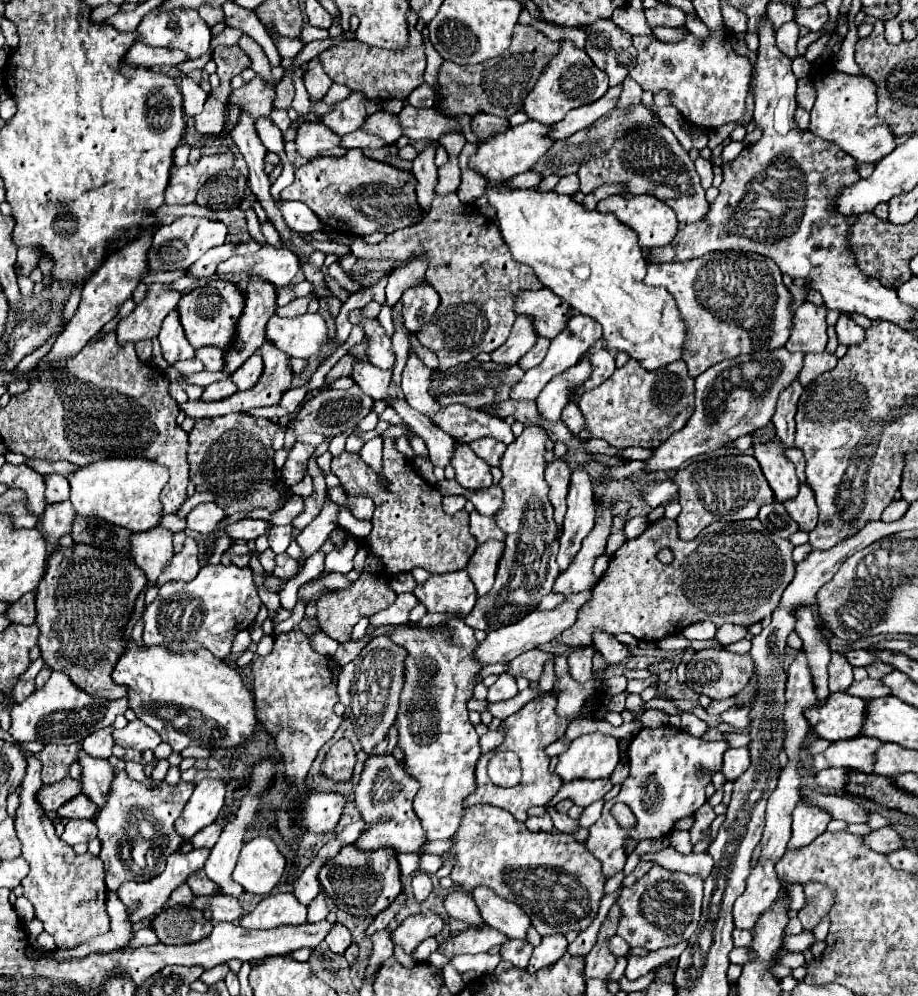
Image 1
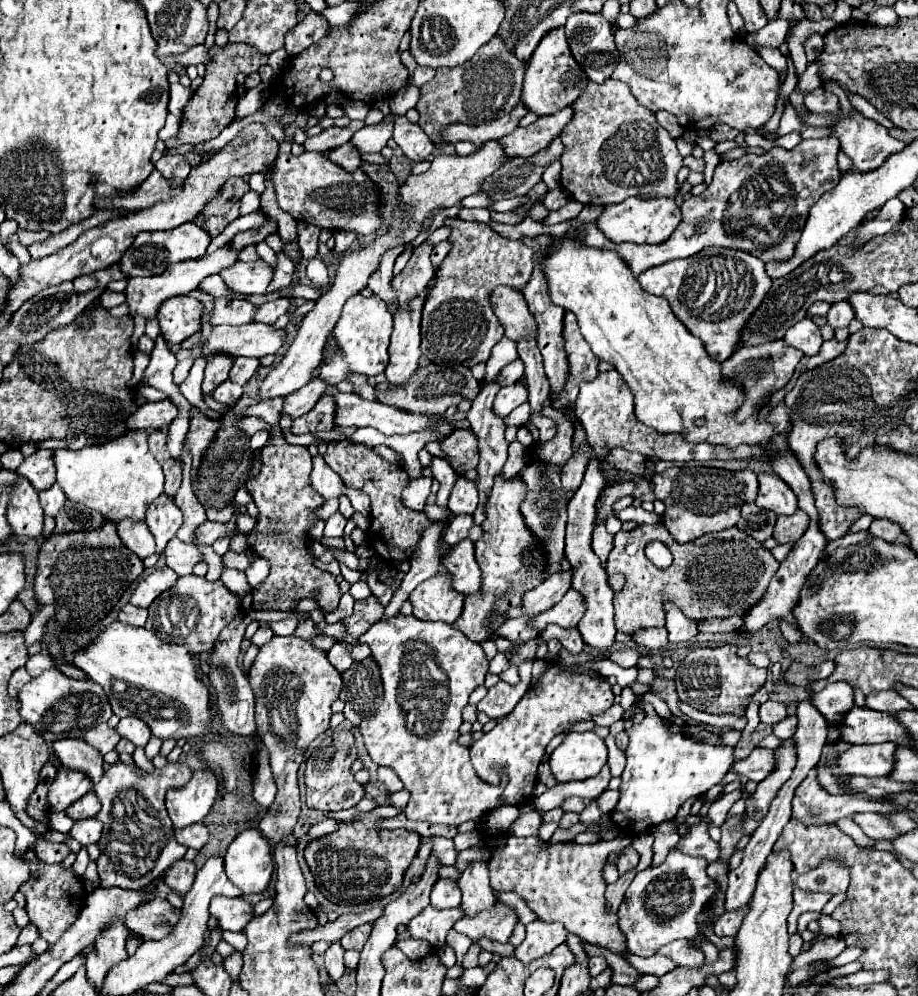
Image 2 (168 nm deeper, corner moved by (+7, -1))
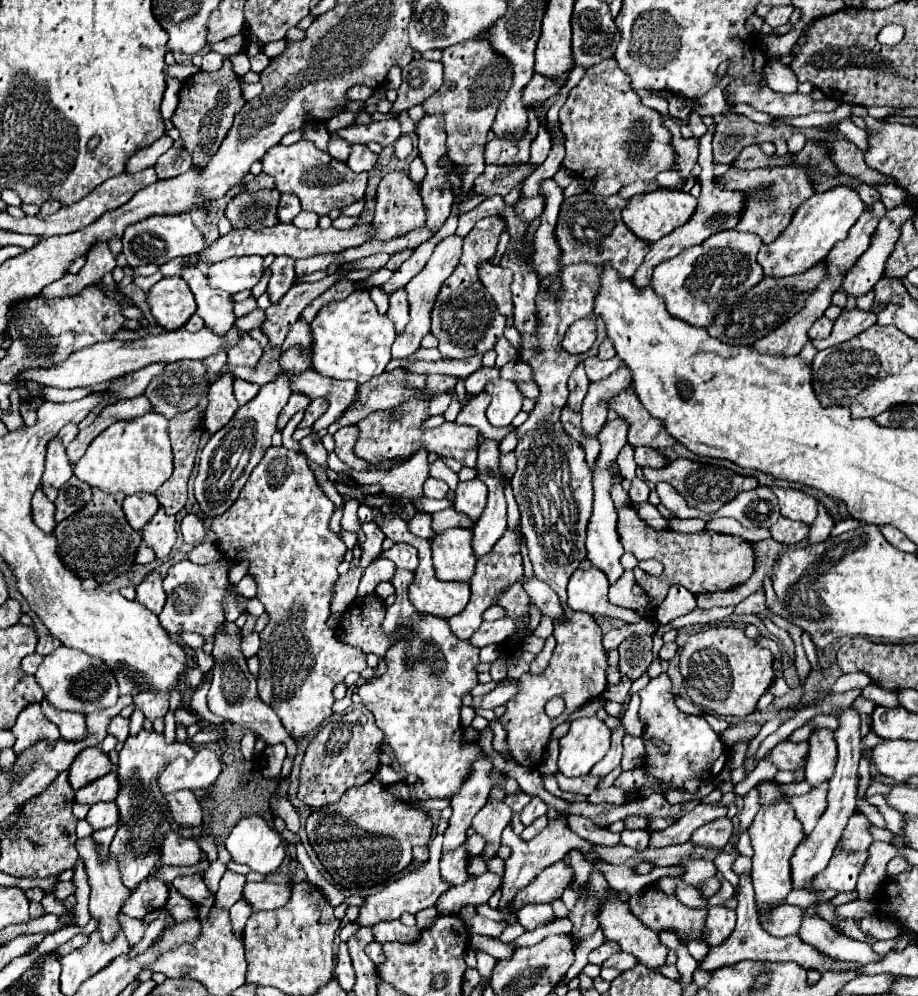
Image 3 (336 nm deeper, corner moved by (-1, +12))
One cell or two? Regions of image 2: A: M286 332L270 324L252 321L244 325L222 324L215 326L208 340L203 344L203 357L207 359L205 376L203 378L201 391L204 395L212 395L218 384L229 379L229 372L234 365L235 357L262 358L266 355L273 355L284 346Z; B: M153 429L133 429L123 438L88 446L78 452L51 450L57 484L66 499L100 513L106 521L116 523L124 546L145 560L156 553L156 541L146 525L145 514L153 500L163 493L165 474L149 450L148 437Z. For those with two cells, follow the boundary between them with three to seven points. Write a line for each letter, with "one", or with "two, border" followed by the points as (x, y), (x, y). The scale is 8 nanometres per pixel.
A: two, border (234, 357), (224, 351), (215, 351), (206, 358)
B: two, border (144, 521), (123, 518), (116, 523)

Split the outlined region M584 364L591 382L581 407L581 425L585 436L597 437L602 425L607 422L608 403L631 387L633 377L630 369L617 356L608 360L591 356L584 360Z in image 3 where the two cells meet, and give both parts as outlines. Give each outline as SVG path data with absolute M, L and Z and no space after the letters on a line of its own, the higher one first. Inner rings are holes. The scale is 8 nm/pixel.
M591 356L584 360L584 364L586 375L592 382L609 377L613 371L623 365L623 361L617 356L608 360L600 360L597 356Z
M626 364L613 371L609 377L592 381L581 407L582 428L585 436L597 437L605 425L607 405L611 398L631 387L633 377Z

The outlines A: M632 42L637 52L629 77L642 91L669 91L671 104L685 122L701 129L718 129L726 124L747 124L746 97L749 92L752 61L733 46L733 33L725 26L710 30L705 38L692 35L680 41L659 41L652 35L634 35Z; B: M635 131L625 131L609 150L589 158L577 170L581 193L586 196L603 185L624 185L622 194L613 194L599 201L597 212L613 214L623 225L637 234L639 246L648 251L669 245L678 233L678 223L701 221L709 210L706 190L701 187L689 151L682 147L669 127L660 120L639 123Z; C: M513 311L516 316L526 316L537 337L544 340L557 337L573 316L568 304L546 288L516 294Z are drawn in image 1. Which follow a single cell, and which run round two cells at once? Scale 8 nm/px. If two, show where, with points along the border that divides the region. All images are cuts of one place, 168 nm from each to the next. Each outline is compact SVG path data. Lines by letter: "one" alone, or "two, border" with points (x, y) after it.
A: one
B: two, border (621, 195), (629, 197), (643, 193), (652, 194), (662, 200), (674, 212), (678, 222)
C: one

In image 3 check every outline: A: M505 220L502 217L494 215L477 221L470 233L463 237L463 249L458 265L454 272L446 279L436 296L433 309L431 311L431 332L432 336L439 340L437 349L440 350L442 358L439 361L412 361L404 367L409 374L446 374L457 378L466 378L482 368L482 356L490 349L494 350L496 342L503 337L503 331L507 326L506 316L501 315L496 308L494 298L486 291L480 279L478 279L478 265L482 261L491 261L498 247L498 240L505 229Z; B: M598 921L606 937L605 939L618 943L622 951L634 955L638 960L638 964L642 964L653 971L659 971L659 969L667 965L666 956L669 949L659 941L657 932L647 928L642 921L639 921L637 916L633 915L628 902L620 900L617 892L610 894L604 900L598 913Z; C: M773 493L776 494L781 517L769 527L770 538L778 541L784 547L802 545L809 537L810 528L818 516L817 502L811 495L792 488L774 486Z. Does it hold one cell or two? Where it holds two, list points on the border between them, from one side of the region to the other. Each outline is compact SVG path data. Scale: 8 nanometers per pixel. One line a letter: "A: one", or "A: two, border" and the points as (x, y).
A: two, border (482, 354), (476, 353), (465, 358), (442, 358)
B: one
C: two, border (781, 516), (801, 521), (809, 528)

